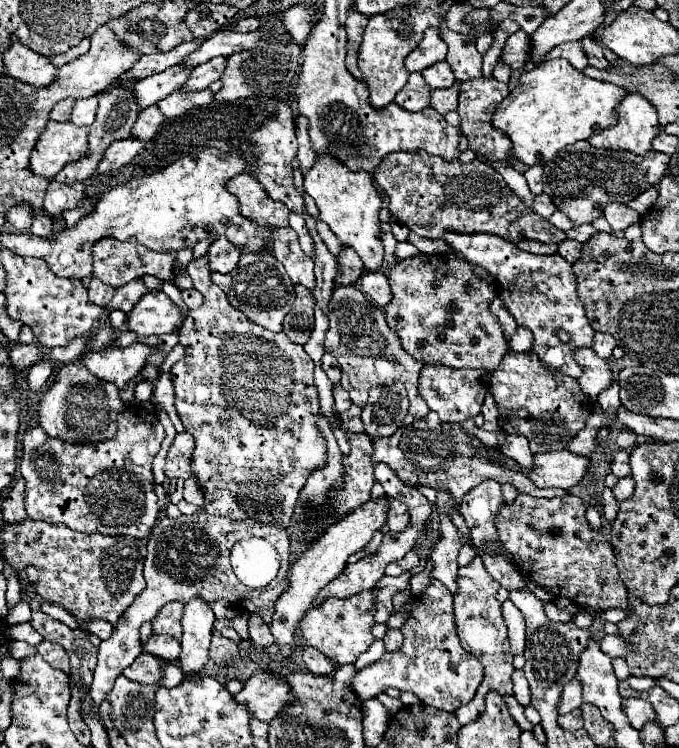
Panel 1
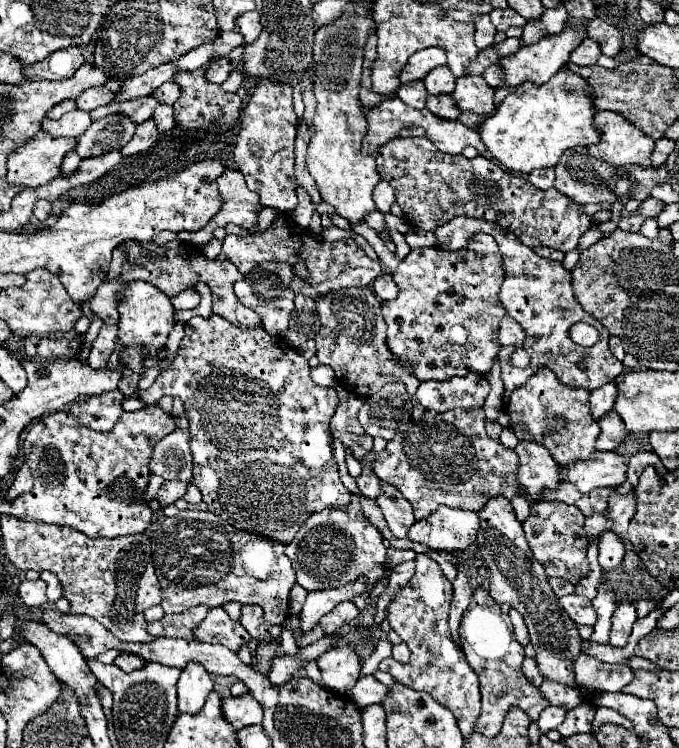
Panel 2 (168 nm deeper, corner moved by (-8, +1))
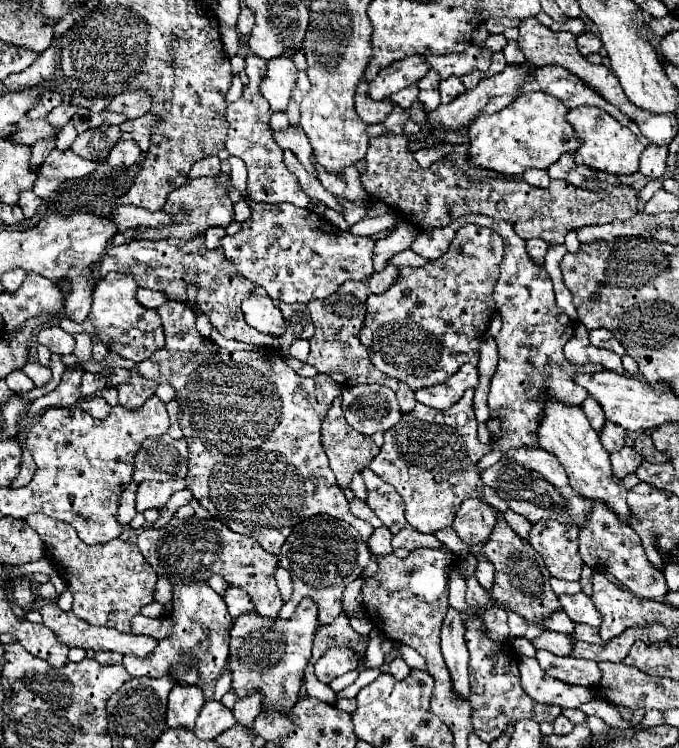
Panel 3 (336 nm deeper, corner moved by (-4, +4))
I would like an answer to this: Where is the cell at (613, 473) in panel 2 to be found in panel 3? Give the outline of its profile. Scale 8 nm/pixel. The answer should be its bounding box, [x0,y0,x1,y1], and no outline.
[611,447,643,479]

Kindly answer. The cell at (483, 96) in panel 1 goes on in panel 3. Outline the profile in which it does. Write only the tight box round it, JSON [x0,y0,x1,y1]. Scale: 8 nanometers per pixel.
[439,77,465,103]

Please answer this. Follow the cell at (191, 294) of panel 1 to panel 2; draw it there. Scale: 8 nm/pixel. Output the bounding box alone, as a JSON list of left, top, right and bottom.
[171,288,201,310]

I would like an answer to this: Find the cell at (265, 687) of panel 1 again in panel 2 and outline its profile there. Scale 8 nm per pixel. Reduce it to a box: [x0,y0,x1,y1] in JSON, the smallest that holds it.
[223,694,263,730]

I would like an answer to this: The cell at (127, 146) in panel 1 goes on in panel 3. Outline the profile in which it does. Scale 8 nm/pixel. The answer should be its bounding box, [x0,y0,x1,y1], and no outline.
[33,149,97,199]

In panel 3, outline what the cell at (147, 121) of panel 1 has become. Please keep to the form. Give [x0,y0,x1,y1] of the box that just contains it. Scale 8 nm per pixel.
[107,141,141,169]

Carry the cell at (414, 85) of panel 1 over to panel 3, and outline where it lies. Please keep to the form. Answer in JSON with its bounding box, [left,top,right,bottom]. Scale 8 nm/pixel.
[389,85,417,109]

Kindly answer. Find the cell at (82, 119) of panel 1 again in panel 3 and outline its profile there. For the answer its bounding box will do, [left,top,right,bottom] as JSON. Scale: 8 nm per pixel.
[7,119,53,145]

